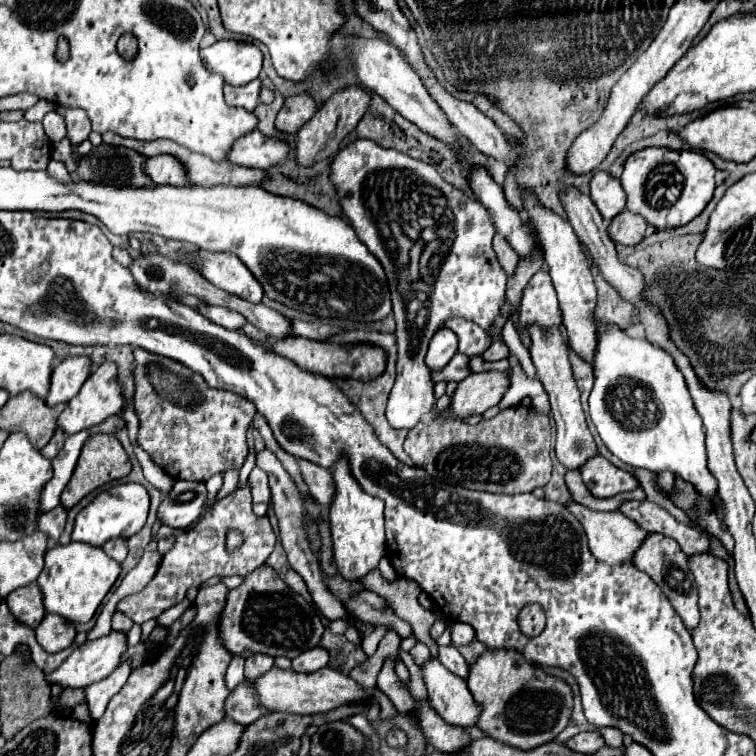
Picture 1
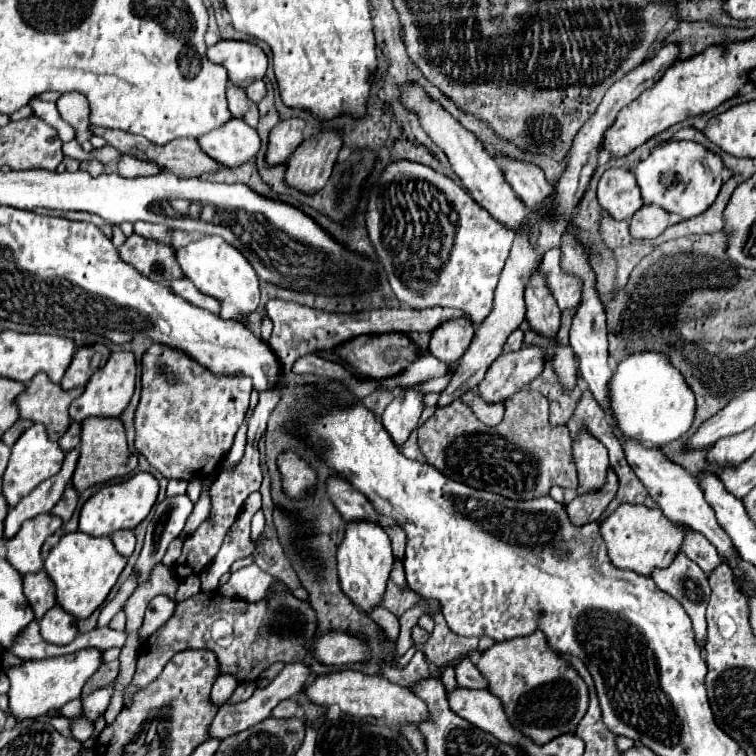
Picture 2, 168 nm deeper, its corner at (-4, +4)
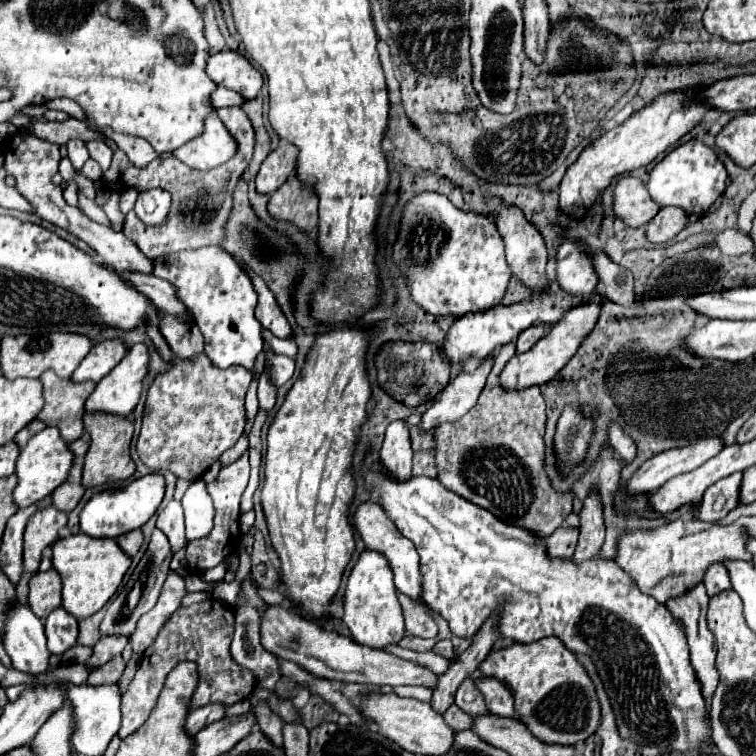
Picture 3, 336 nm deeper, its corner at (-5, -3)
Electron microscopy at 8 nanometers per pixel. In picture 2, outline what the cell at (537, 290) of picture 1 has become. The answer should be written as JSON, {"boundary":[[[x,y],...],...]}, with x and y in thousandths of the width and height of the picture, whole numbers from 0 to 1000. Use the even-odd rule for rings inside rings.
{"boundary":[[[729,328],[721,333],[718,360],[726,370],[729,386],[731,386],[742,410],[750,410],[750,407],[758,407],[766,402],[771,370],[742,354],[742,328]]]}

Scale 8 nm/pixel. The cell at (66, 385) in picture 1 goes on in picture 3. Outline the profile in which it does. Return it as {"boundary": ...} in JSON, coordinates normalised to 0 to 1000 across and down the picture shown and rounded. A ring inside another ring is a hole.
{"boundary":[[[138,451],[124,456],[114,470],[114,475],[108,475],[103,488],[98,491],[95,496],[98,507],[108,507],[108,504],[130,507],[146,488],[156,483],[164,467],[167,467],[167,459],[161,451]]]}

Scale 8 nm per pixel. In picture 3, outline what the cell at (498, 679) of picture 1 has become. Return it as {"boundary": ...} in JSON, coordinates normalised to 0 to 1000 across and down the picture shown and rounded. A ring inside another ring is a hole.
{"boundary":[[[735,843],[651,861],[632,885],[643,896],[656,896],[677,917],[688,954],[717,983],[762,985],[783,972],[794,956],[794,933],[780,896],[762,874],[762,866],[743,856]]]}

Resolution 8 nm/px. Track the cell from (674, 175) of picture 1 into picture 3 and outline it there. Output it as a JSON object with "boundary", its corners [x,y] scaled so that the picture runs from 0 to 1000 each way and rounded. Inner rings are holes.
{"boundary":[[[910,187],[889,197],[857,231],[857,255],[873,271],[892,271],[907,279],[907,284],[931,284],[960,247],[963,229],[947,202],[926,187]]]}

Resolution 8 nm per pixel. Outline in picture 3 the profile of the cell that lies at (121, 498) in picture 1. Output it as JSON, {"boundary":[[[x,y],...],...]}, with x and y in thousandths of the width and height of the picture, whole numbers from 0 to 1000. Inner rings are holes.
{"boundary":[[[198,626],[193,631],[177,634],[172,642],[151,649],[135,649],[124,655],[106,679],[106,700],[119,710],[146,710],[153,713],[169,702],[185,700],[212,671],[217,657],[217,631]]]}

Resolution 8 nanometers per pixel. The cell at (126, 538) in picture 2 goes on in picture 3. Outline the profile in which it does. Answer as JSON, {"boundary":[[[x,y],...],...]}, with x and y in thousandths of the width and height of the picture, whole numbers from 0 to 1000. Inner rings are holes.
{"boundary":[[[183,700],[183,702],[172,702],[172,705],[167,705],[167,708],[159,708],[159,710],[153,713],[153,718],[159,721],[159,726],[161,726],[169,737],[177,737],[177,734],[183,731],[185,721],[188,721],[188,702]]]}

